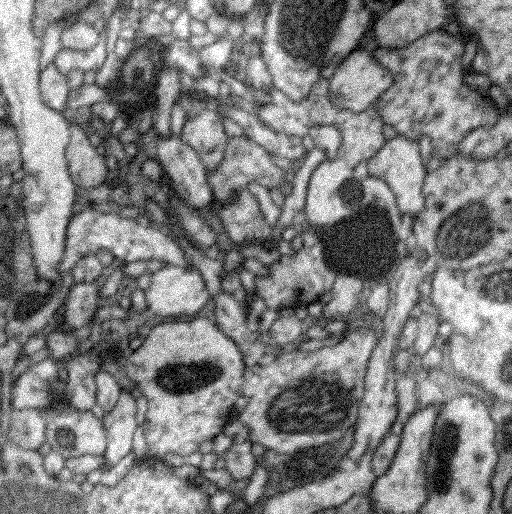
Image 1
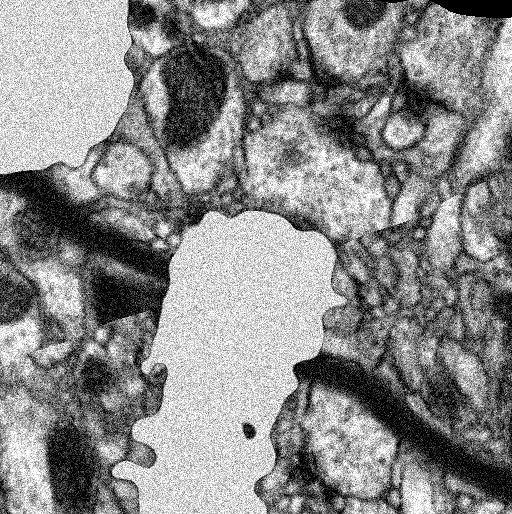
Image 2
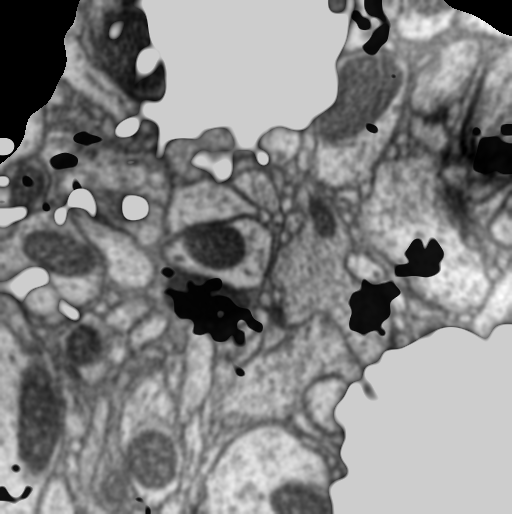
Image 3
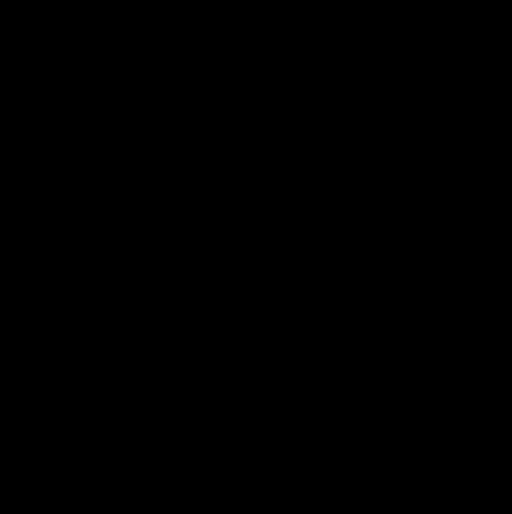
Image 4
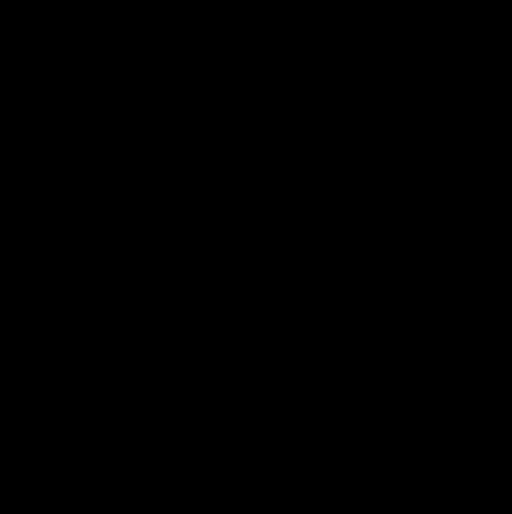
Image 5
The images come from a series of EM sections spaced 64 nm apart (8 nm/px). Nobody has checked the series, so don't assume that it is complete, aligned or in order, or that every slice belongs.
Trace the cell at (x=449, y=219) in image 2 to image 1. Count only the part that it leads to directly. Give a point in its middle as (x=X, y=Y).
(x=86, y=167)

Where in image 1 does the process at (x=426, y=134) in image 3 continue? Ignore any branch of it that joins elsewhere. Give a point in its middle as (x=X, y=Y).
(x=199, y=4)

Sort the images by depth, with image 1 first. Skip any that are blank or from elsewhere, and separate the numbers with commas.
1, 2, 3

